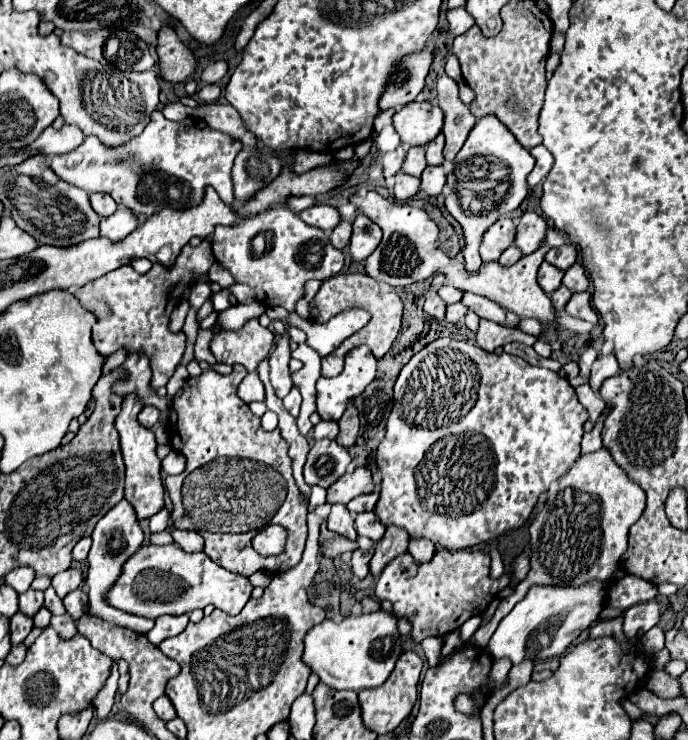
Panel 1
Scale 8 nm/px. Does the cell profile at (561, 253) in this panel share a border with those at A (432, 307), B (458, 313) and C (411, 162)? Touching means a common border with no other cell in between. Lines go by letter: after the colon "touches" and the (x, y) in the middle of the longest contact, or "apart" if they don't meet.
A: apart
B: apart
C: apart

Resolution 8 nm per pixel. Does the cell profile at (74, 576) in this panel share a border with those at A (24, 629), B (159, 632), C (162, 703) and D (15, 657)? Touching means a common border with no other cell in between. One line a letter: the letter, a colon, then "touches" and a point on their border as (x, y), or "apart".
A: apart
B: apart
C: apart
D: apart

